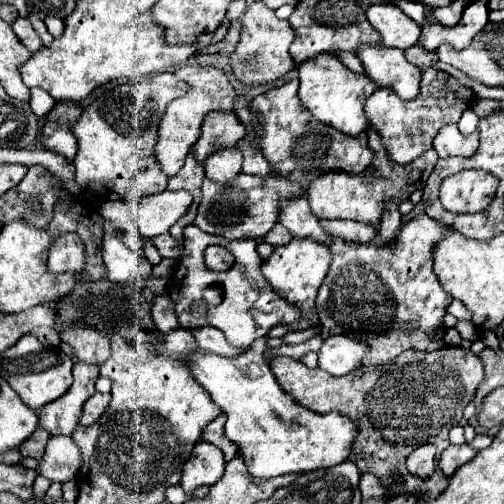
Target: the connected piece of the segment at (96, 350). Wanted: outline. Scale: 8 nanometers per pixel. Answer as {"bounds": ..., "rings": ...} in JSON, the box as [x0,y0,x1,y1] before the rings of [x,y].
{"bounds":[60,327,110,365],"rings":[[[66,327],[60,337],[74,347],[74,355],[80,361],[98,365],[110,357],[110,337],[94,331],[94,327]]]}

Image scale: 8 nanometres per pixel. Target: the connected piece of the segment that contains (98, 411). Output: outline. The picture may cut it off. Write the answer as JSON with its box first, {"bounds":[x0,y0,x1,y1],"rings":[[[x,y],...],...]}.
{"bounds":[80,393,110,425],"rings":[[[94,393],[82,407],[80,425],[92,425],[98,421],[98,417],[106,411],[110,403],[110,393]]]}

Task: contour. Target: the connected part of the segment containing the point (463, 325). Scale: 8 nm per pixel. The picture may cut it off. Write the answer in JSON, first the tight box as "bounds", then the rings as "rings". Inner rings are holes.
{"bounds":[455,320,480,341],"rings":[[[459,320],[456,323],[455,328],[458,330],[458,333],[462,335],[462,339],[468,339],[468,341],[476,341],[480,337],[480,329],[476,329],[472,325],[471,321]]]}

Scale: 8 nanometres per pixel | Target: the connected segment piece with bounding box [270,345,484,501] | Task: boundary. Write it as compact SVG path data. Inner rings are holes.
M448 345L434 353L406 351L386 365L362 365L344 377L332 377L322 369L308 369L302 361L290 357L274 357L270 369L284 391L298 399L300 405L310 407L312 411L340 411L356 423L358 435L348 459L358 463L362 473L370 471L378 475L390 489L392 485L394 489L404 491L418 489L424 493L424 501L438 497L448 485L448 479L436 477L436 481L430 481L410 477L404 459L424 443L434 443L438 449L450 445L448 433L460 423L462 409L474 399L484 377L482 361L470 349ZM398 477L402 481L398 481Z

